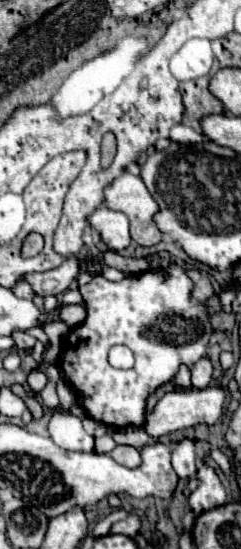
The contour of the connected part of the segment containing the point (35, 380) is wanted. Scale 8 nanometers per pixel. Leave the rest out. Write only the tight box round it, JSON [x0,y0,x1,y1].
[28,370,48,392]

